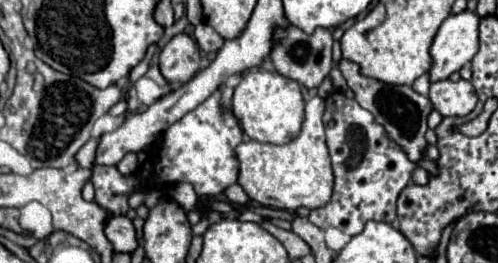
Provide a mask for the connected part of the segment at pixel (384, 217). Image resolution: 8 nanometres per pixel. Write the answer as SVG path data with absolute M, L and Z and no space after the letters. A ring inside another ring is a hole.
M336 91L326 97L324 125L336 183L330 203L310 211L308 215L308 221L320 229L336 227L354 237L362 233L368 221L392 223L396 219L396 199L400 191L412 181L412 171L424 168L431 176L440 172L434 160L410 161L406 151L386 135L380 123L374 121L374 115L344 93Z

